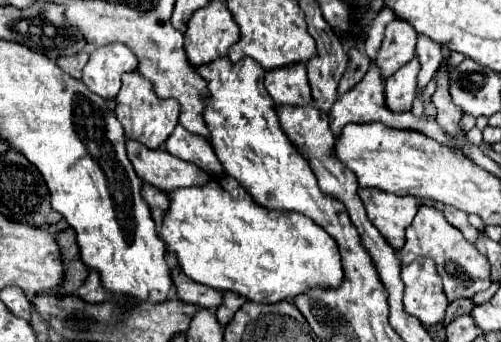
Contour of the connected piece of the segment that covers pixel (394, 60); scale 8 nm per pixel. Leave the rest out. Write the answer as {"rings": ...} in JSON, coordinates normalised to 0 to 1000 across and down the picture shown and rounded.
{"rings":[[[786,56],[782,67],[770,73],[770,108],[747,173],[766,237],[826,167],[830,114],[834,114],[830,91],[822,91],[814,67],[798,67],[798,56]]]}

